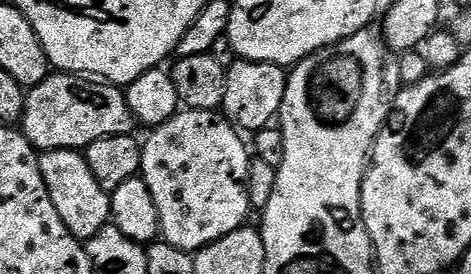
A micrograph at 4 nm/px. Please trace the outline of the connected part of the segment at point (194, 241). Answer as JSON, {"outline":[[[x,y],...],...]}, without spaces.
{"outline":[[[180,110],[173,118],[169,118],[169,122],[158,124],[150,133],[147,144],[145,140],[142,145],[141,179],[145,186],[149,186],[149,194],[153,194],[153,203],[157,206],[162,243],[177,246],[192,254],[206,244],[225,238],[225,234],[233,234],[233,230],[244,227],[248,223],[247,212],[252,211],[247,193],[247,167],[252,162],[248,141],[246,144],[242,140],[244,137],[240,129],[230,120],[211,119],[215,118],[205,118],[202,112]]]}

